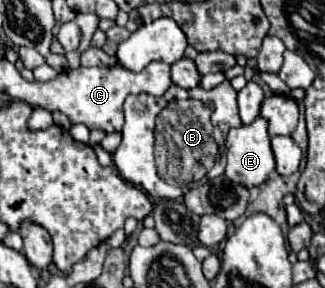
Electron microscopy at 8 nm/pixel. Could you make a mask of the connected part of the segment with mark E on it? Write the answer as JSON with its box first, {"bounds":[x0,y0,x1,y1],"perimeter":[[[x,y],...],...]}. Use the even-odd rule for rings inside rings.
{"bounds":[225,117,275,187],"perimeter":[[[257,117],[251,125],[241,125],[237,129],[231,129],[227,135],[227,169],[225,175],[235,181],[243,183],[245,187],[263,185],[269,173],[275,171],[275,157],[271,151],[271,137],[267,133],[267,121],[263,117]]]}

